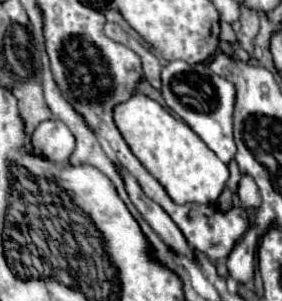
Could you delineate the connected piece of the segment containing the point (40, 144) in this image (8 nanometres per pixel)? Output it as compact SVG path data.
M44 120L30 136L32 142L32 150L34 154L46 156L56 164L66 164L70 154L76 148L76 138L74 134L68 130L68 126L58 120Z

